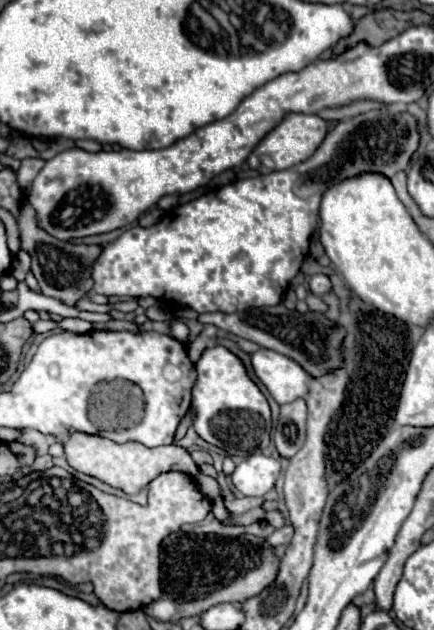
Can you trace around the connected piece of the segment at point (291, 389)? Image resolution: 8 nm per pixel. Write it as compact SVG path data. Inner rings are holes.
M260 348L252 354L252 366L256 376L280 406L306 396L308 374L292 358Z

